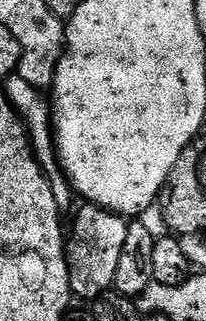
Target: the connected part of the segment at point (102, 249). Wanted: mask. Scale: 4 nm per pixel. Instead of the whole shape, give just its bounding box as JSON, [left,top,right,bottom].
[65,202,130,302]

